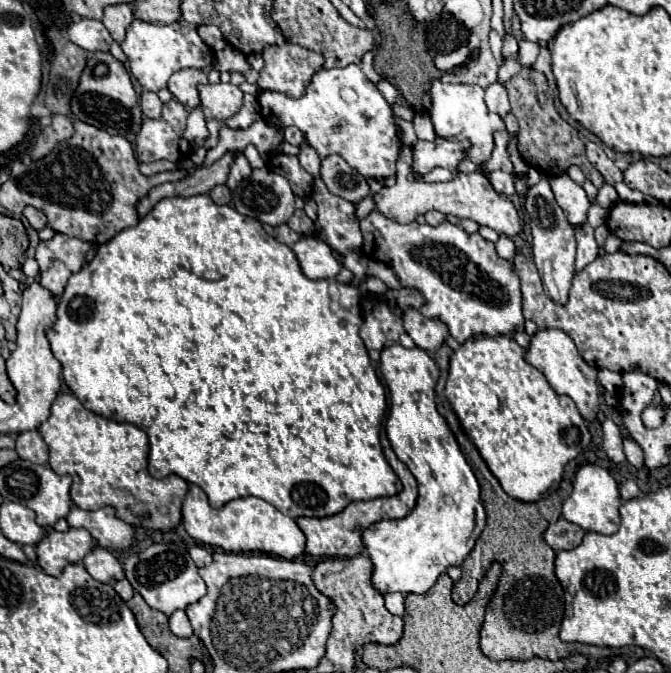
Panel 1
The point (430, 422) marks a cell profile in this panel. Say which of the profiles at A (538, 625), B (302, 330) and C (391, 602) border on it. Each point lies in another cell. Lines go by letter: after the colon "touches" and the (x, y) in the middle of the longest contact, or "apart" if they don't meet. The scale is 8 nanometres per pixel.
A: touches (464, 454)
B: touches (386, 393)
C: touches (395, 591)

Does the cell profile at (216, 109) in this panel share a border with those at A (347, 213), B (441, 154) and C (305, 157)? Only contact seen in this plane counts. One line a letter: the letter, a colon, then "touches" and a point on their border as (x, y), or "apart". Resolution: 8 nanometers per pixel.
A: apart
B: apart
C: apart

